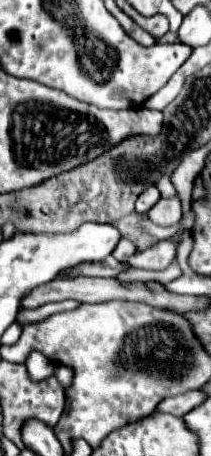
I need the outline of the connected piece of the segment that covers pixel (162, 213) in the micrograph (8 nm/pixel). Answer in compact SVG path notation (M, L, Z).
M171 196L171 198L161 198L149 212L147 216L153 220L153 224L159 224L159 226L173 226L179 222L183 214L183 208L181 208L181 200L179 196Z

